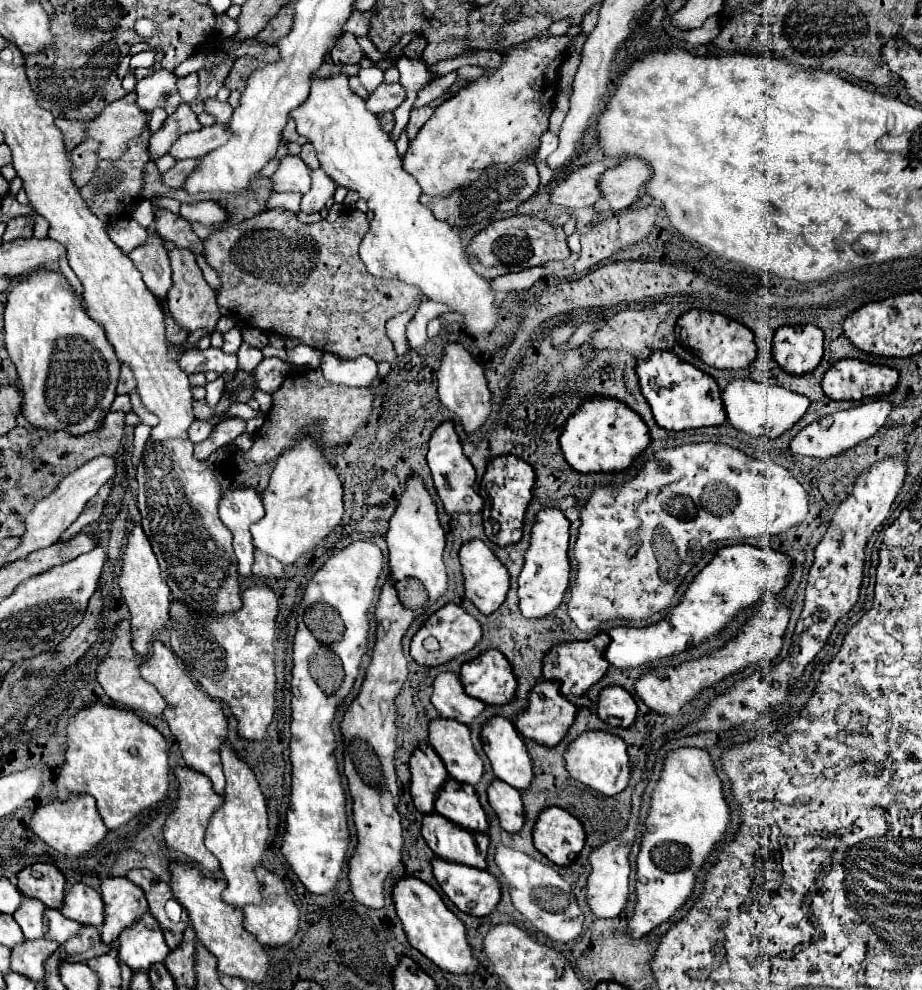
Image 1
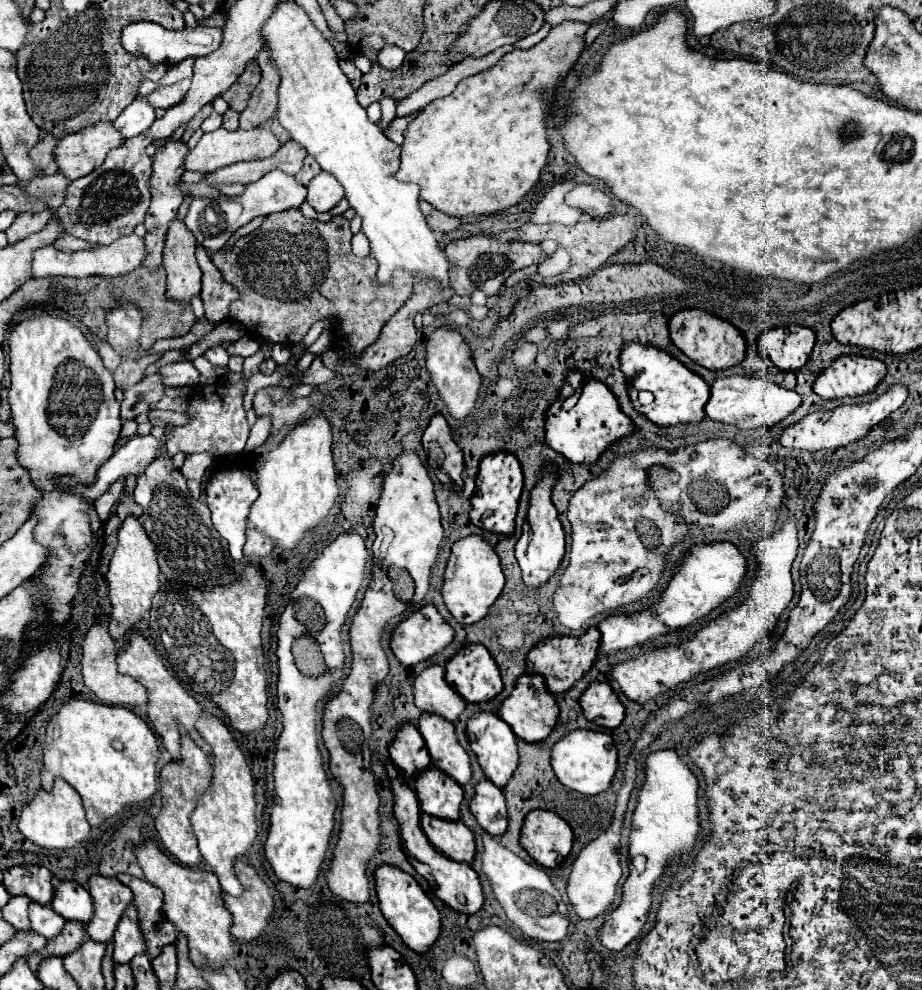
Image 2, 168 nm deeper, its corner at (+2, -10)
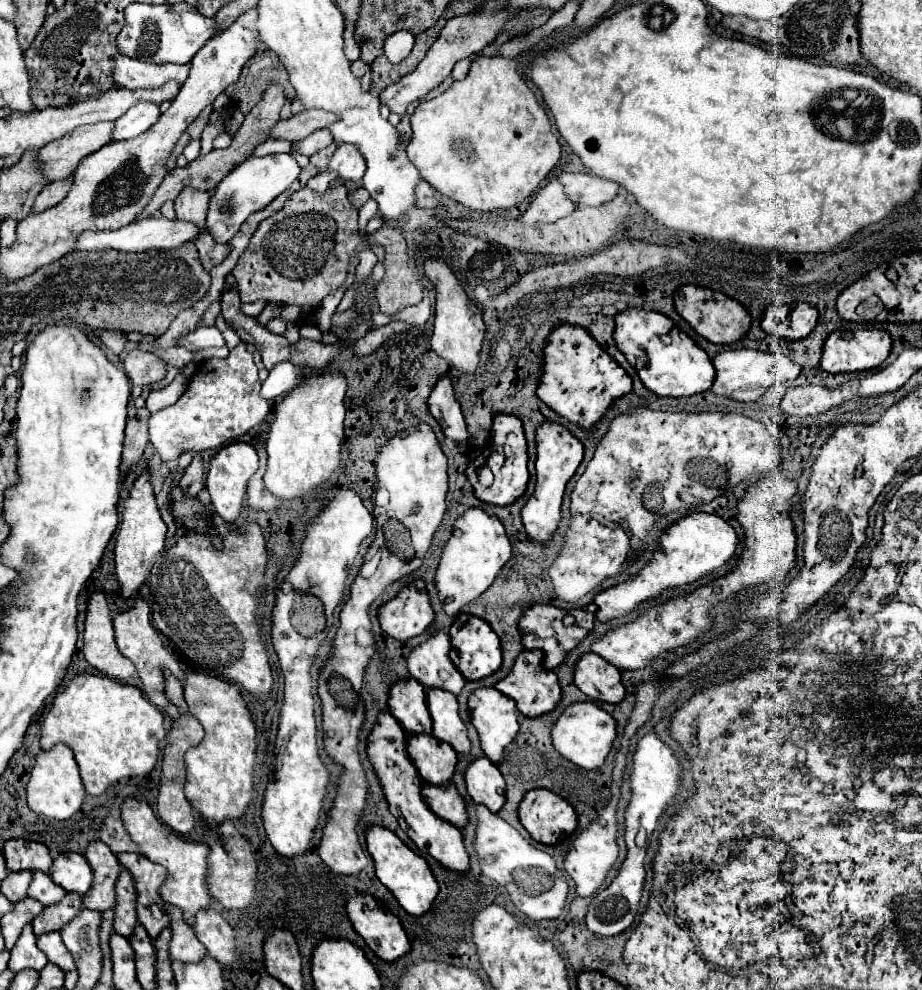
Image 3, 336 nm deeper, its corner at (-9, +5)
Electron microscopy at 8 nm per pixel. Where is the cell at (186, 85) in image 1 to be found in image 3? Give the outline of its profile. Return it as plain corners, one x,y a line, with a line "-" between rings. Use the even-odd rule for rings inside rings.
125,55
115,57
115,85
125,89
161,89
167,81
177,81
179,85
187,81
191,65
155,65

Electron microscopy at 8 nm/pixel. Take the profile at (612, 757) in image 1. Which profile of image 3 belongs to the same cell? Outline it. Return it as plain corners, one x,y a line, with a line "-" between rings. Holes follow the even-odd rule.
585,701
585,703
577,703
569,709
565,709
565,715
561,715
557,719
557,725
553,727
553,747
571,763
583,767
583,769
599,769
603,767
613,741
617,737
617,723
615,719
599,709
595,703

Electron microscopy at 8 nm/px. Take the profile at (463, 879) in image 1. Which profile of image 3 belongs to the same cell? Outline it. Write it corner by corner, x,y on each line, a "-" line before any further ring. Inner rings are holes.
381,713
377,719
371,737
367,741
367,753
375,767
375,773
383,785
383,793
389,803
389,811
397,817
401,829
409,835
409,839
419,847
419,851
429,853
433,859
437,859
445,869
455,873
467,873
469,871
469,853
465,851
463,835
457,827
449,825
447,821
439,819
431,809
427,807
423,795
421,795
421,775
415,769
413,761
407,753
407,735
403,733
401,725
397,725
397,719
389,713

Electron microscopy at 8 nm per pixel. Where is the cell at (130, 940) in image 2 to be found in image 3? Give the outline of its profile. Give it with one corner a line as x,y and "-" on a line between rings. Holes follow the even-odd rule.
123,869
121,877
117,881
117,905
115,905
115,921
113,929
123,935
131,937
133,929
139,925
137,921
137,889
133,875

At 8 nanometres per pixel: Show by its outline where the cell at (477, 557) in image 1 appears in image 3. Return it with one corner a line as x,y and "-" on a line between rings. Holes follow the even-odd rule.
475,507
467,509
455,521
453,535
445,545
435,577
443,609
447,611
447,615
457,617
459,613
465,611
469,603
473,603
481,593
485,593
499,575
499,571
503,569
503,565
509,561
509,557
511,557
511,543
503,523
481,509

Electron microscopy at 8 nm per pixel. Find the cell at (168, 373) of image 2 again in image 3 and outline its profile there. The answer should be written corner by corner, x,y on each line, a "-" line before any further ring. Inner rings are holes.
137,349
127,355
123,365
125,365
125,373
132,386
144,386
163,381
165,379
163,367
165,367
165,375
169,369
169,365
155,353
145,353
145,351
137,351

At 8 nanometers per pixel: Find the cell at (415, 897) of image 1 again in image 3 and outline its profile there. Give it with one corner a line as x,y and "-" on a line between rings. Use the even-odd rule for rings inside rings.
371,827
365,833
367,837
367,851
375,861
375,873
379,877
379,881
395,895
395,899
399,901
399,905
413,917
421,917
425,915
433,903
435,897
439,893
439,885
437,879
433,877
429,865
425,863
423,857
419,857
417,853
413,853
393,831
383,829
383,827

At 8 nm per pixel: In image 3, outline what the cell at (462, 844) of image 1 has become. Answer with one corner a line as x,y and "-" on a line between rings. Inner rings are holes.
423,785
423,797
429,805
429,809
445,819
447,823
463,829
469,823
469,815
465,809
465,803
461,795
457,793
455,785
447,785
445,789
433,789
433,785

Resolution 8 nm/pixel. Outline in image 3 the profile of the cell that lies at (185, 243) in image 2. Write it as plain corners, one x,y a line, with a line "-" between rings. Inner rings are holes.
183,189
179,193
179,197
175,199
175,213
177,219
181,221
189,221
193,225
199,227
199,231
203,233
205,227
205,211
207,211
207,203
209,203
209,193
201,193
197,189

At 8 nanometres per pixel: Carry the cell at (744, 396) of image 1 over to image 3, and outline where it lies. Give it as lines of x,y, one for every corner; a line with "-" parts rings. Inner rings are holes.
737,349
737,351
723,351
713,359
715,365
715,383
711,391
721,397
729,397
743,403
755,403
755,393
763,393
765,389
793,381
801,375
801,365
785,357
783,353
765,353
765,351
751,351
751,349

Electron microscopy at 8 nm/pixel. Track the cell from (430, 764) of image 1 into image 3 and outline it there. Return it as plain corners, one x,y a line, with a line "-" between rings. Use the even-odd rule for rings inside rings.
413,677
393,685
393,693
389,695
389,713
399,721
407,735
429,735
433,729
425,703
425,687
417,685

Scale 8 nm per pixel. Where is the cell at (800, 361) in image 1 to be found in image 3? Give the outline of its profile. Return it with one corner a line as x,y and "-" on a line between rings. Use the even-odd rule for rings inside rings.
809,303
771,305
763,313
761,327
781,339
801,341
813,333
819,321
819,311

